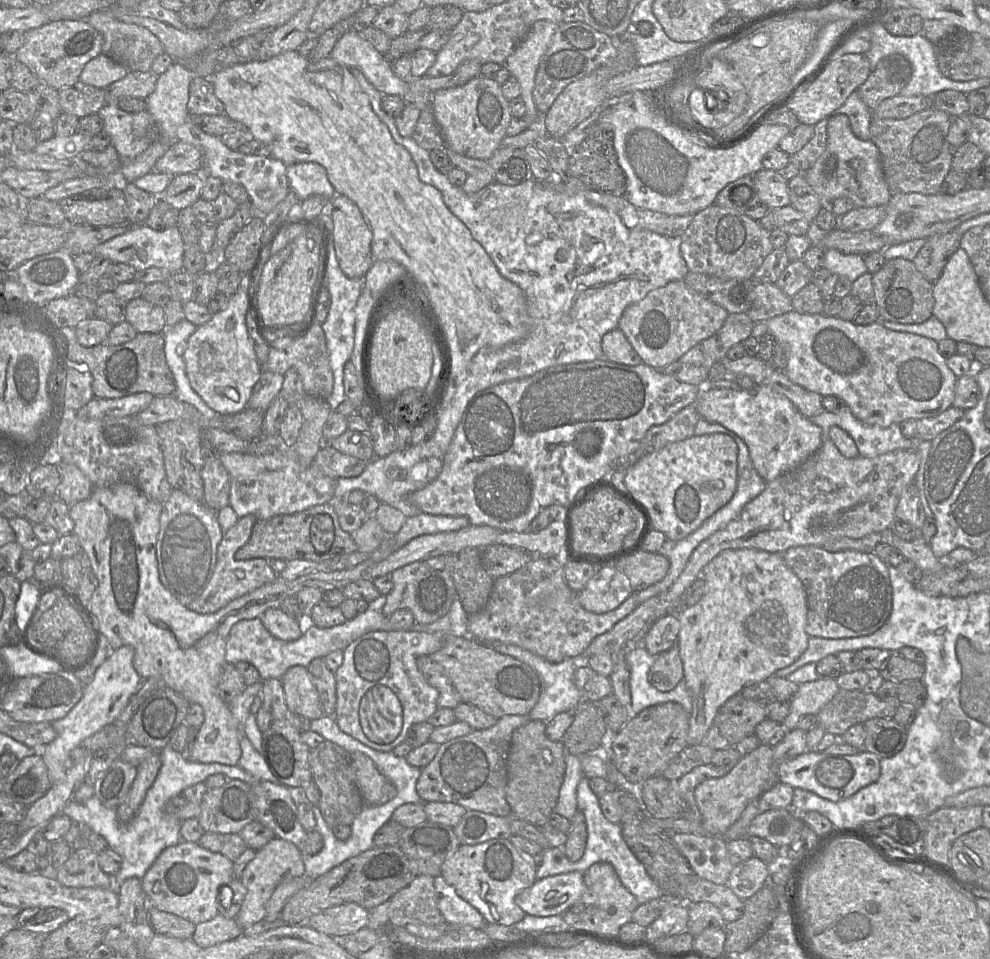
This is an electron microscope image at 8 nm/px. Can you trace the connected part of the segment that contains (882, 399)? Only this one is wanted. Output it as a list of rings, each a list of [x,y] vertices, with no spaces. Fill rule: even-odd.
[[[788,313],[754,322],[751,335],[772,336],[787,347],[786,376],[821,396],[839,397],[868,425],[888,427],[908,419],[937,416],[952,407],[957,377],[932,339],[890,330],[881,323],[857,325],[837,316]]]

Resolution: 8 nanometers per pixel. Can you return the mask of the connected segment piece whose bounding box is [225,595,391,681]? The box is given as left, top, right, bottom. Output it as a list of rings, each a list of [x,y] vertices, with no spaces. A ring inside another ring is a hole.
[[[380,595],[369,603],[365,612],[354,619],[347,619],[341,625],[321,628],[315,624],[306,623],[303,634],[293,641],[284,641],[274,637],[265,628],[260,617],[241,620],[231,628],[229,633],[226,643],[226,662],[231,664],[248,662],[252,664],[258,670],[262,681],[271,678],[282,679],[285,672],[292,666],[308,667],[315,658],[325,658],[329,653],[336,650],[344,651],[353,641],[367,633],[391,630],[388,616],[383,613],[386,600],[386,595]]]

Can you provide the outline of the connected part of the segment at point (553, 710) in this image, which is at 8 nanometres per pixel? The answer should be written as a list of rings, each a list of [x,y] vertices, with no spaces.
[[[501,641],[482,643],[490,646],[499,653],[512,656],[528,664],[540,675],[542,680],[542,691],[537,703],[528,713],[528,717],[530,719],[546,722],[558,713],[572,712],[577,704],[582,700],[582,695],[574,682],[574,675],[577,667],[579,666],[579,660],[568,658],[560,662],[550,662],[515,644],[505,643]]]

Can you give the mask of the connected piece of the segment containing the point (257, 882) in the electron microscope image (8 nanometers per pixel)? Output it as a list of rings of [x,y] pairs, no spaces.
[[[279,837],[273,838],[264,847],[257,850],[254,859],[245,867],[241,882],[246,888],[246,895],[236,920],[242,930],[259,923],[266,917],[266,904],[275,888],[284,880],[301,877],[305,874],[302,854],[293,843]]]

